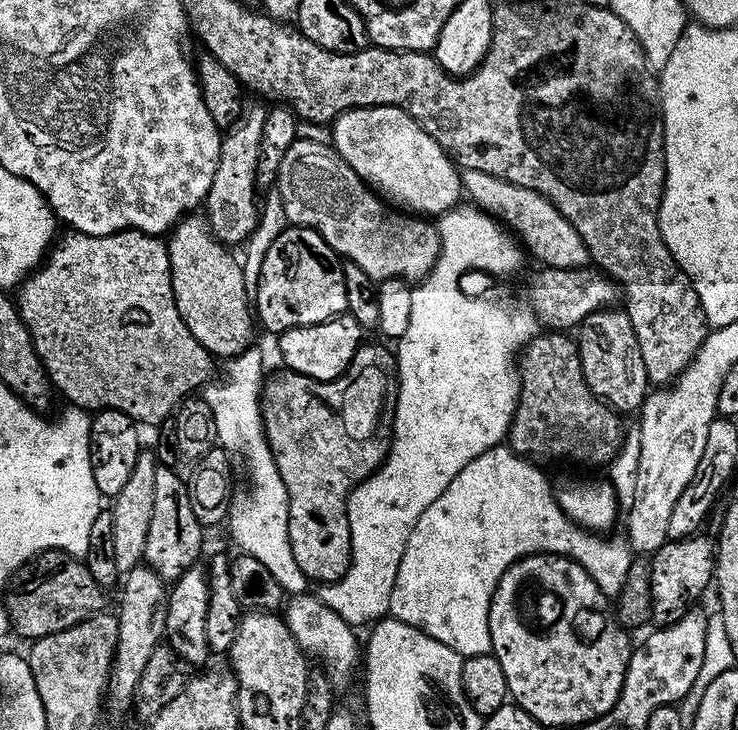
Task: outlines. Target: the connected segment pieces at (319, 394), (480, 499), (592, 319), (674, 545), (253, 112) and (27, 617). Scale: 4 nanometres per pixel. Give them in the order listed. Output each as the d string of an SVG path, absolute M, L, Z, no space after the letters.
M361 343L360 348L354 354L352 365L338 378L333 380L315 380L306 374L298 374L287 370L279 370L263 381L263 388L260 392L261 414L264 416L264 434L268 439L269 448L273 452L274 462L277 463L278 472L282 476L283 485L286 486L286 493L289 494L289 542L302 574L308 582L317 580L321 586L332 584L340 580L350 570L352 561L352 539L350 538L350 522L348 521L348 496L356 487L363 482L367 476L372 476L384 463L388 451L392 445L392 419L396 417L396 391L400 388L398 375L398 360L388 348L380 344Z
M496 445L491 452L484 452L474 462L470 462L463 467L454 479L451 480L450 486L442 492L438 499L430 504L423 511L422 518L418 518L418 522L414 526L414 530L410 534L410 542L406 542L406 550L402 554L402 562L398 566L398 578L394 590L390 594L390 606L388 607L391 619L401 620L410 626L422 629L426 634L430 634L430 638L438 638L438 642L446 642L446 646L450 646L450 650L454 650L462 657L469 656L486 656L492 651L492 643L490 642L490 622L488 615L490 614L490 602L494 590L498 586L498 582L502 574L506 572L514 561L520 560L522 557L533 555L555 555L566 556L578 562L582 566L582 570L586 570L586 574L590 574L590 578L594 578L594 582L602 590L602 594L609 598L615 598L622 590L622 586L628 577L628 571L634 559L631 544L621 542L615 544L612 540L603 540L603 535L593 534L587 529L583 529L579 525L573 523L572 520L561 510L559 499L556 497L555 491L551 490L547 478L537 469L535 463L520 457L507 445Z
M605 310L603 312L595 312L585 318L578 325L578 347L580 350L580 365L582 366L582 374L584 381L594 395L604 401L609 408L617 413L624 412L635 413L644 404L644 397L650 391L648 383L648 375L646 374L646 364L642 362L642 350L638 350L638 338L634 334L634 326L630 326L630 318L627 311Z
M697 534L684 536L680 540L669 538L666 543L651 553L650 602L651 623L656 626L678 622L685 614L693 611L704 591L711 589L716 574L716 545L713 537Z
M245 107L239 119L223 133L220 142L218 170L214 170L214 182L210 182L206 201L206 219L216 239L225 246L243 245L260 220L258 196L256 200L256 171L260 161L264 113L263 107Z
M50 548L26 561L2 589L11 631L25 636L28 642L46 634L58 634L58 630L66 630L95 612L105 611L104 596L106 589L94 582L87 563L59 548Z

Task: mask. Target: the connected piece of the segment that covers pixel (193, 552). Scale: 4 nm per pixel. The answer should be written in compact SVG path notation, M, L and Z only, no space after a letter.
M157 467L154 474L154 515L150 517L150 530L146 534L143 563L153 568L165 580L177 580L188 568L197 563L200 547L204 544L205 529L194 516L191 495L185 477L172 472L171 467Z

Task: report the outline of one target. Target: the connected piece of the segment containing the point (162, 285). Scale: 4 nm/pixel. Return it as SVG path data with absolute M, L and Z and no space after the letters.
M127 228L126 231L116 231L110 235L86 235L85 232L75 230L68 230L65 233L53 243L52 249L45 255L41 264L21 283L16 292L18 314L30 334L35 352L44 364L52 386L59 393L62 392L69 405L87 412L97 412L108 408L118 409L141 425L158 426L173 415L184 398L211 381L214 376L212 375L213 363L215 363L212 354L194 338L194 334L191 334L181 314L178 313L177 300L173 292L168 245L163 237L151 232L138 231L136 228Z

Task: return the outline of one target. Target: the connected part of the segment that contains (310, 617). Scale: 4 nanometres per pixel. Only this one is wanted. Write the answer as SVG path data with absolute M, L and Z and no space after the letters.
M304 591L296 595L289 595L286 603L282 608L282 619L286 622L286 626L290 630L290 634L294 634L294 642L304 653L305 657L317 660L319 667L328 675L330 682L337 689L344 688L352 680L352 675L357 675L358 665L362 660L362 644L356 641L357 629L346 623L338 614L334 614L334 610L330 610L330 606L325 599L311 596L311 591Z

